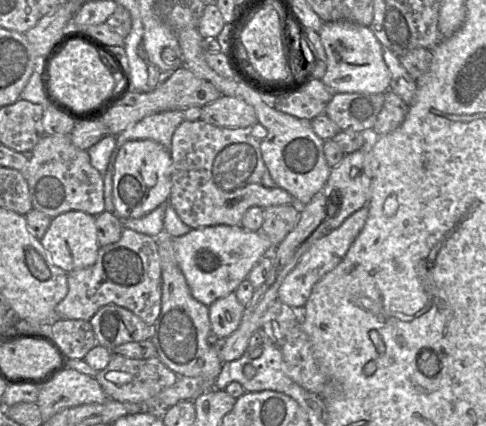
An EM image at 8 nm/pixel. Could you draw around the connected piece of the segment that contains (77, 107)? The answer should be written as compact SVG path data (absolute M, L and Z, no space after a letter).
M71 40L50 65L50 90L78 113L96 111L116 93L116 79L100 59L98 51L82 40Z

